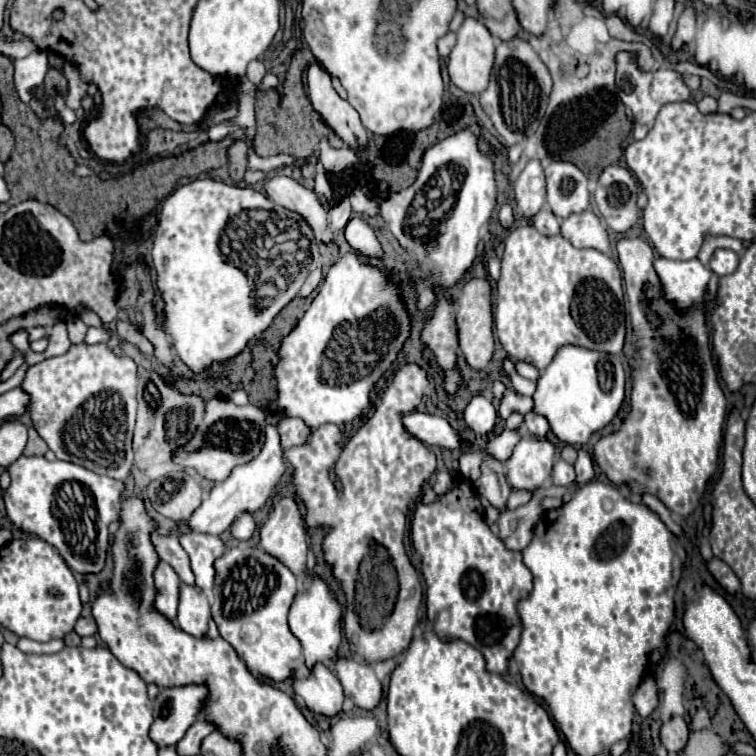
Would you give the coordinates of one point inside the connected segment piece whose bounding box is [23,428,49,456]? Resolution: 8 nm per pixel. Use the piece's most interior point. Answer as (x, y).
(35, 447)

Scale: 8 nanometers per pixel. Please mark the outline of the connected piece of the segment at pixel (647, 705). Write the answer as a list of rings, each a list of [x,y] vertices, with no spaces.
[[[655,678],[641,680],[641,684],[639,684],[639,688],[637,688],[635,696],[633,696],[633,704],[635,704],[637,712],[643,718],[647,718],[647,716],[653,714],[657,702],[659,702],[659,688],[655,684]]]

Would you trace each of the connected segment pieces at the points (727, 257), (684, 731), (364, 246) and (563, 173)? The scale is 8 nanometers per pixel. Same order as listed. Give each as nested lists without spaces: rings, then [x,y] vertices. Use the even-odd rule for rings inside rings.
[[[725,248],[715,250],[713,258],[709,260],[711,270],[713,270],[715,274],[719,274],[719,276],[731,274],[731,272],[737,268],[737,264],[739,264],[739,254],[733,252],[733,250],[725,250]]]
[[[673,716],[661,726],[661,742],[669,752],[681,752],[687,744],[689,728],[683,716]]]
[[[353,216],[347,222],[345,240],[363,258],[383,258],[383,248],[377,240],[375,228],[361,216]]]
[[[555,160],[545,168],[547,176],[547,206],[559,216],[567,218],[589,208],[589,190],[585,174],[571,162]]]

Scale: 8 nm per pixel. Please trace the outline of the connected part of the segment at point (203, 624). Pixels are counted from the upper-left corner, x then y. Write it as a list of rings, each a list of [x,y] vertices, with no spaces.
[[[181,582],[179,586],[179,612],[177,624],[183,632],[201,638],[207,632],[207,624],[211,620],[209,600],[199,586],[187,586]]]

